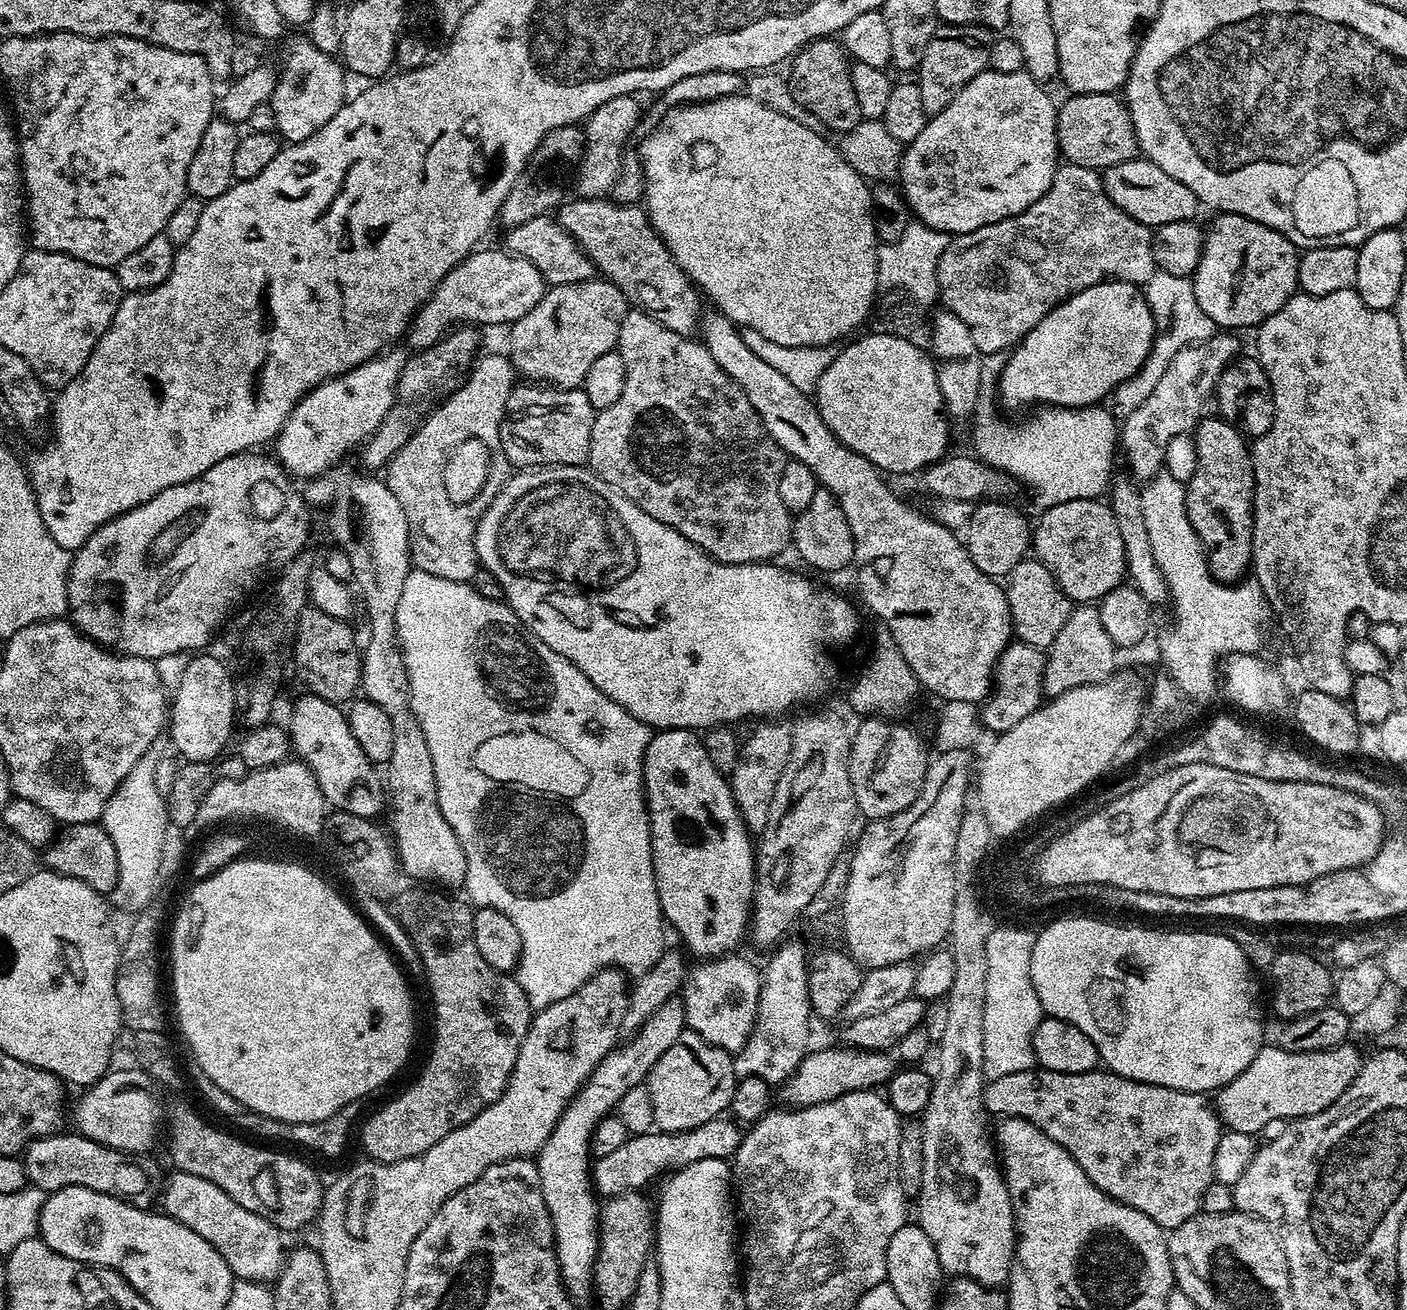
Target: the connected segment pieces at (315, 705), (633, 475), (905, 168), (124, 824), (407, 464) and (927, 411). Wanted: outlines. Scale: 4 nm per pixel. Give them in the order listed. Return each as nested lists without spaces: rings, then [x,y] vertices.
[[[311,694],[304,697],[292,708],[292,717],[286,723],[291,740],[291,751],[309,768],[322,790],[325,801],[335,811],[349,812],[367,820],[376,818],[386,808],[386,788],[377,765],[362,754],[362,746],[350,734],[347,715],[329,700]]]
[[[629,310],[622,318],[616,348],[622,362],[626,362],[626,386],[622,386],[622,395],[618,397],[618,402],[614,402],[614,406],[606,406],[595,413],[588,455],[591,471],[601,476],[610,487],[616,488],[623,496],[630,498],[634,506],[646,510],[650,518],[658,518],[658,522],[678,530],[682,538],[694,542],[694,546],[698,546],[706,555],[714,557],[721,564],[772,562],[780,558],[776,556],[782,555],[786,550],[789,551],[794,516],[786,510],[786,506],[782,506],[782,497],[778,494],[778,478],[782,474],[785,454],[778,446],[778,442],[770,438],[754,406],[750,406],[750,398],[746,398],[744,391],[729,378],[726,370],[722,370],[722,366],[718,366],[718,362],[710,358],[710,350],[706,350],[706,346],[699,339],[674,334],[674,330],[666,330],[662,322],[654,322],[654,318],[650,318],[639,310]]]
[[[985,70],[978,73],[970,82],[966,82],[966,86],[957,90],[950,106],[946,106],[946,110],[929,115],[927,122],[922,126],[922,134],[918,134],[918,138],[914,138],[903,149],[898,173],[898,187],[904,193],[904,201],[908,204],[908,211],[917,221],[945,234],[973,232],[982,226],[990,226],[994,222],[1002,222],[1006,218],[1022,214],[1022,210],[1034,206],[1034,202],[1038,202],[1038,198],[1042,198],[1042,194],[1046,194],[1046,190],[1050,190],[1060,156],[1060,147],[1056,141],[1058,104],[1057,101],[1054,102],[1048,97],[1048,92],[1044,88],[1047,87],[1041,81],[1035,80],[1032,75],[1025,71],[1002,74],[1001,72]]]
[[[159,747],[146,750],[144,757],[136,763],[134,770],[130,770],[130,774],[126,774],[104,807],[102,823],[106,834],[110,834],[110,842],[114,842],[114,850],[118,850],[120,879],[110,893],[110,904],[113,909],[121,908],[129,914],[137,913],[150,902],[154,874],[161,859],[162,838],[170,830],[168,805],[165,797],[160,796],[154,787],[154,766],[158,766],[161,755]]]
[[[492,352],[489,356],[481,355],[479,359],[473,363],[470,371],[463,377],[462,383],[455,392],[448,393],[446,399],[429,416],[425,415],[421,419],[416,432],[410,438],[410,442],[406,442],[406,446],[402,446],[402,450],[398,450],[395,458],[389,462],[386,469],[386,483],[388,488],[394,494],[394,498],[398,498],[398,506],[402,506],[403,512],[406,514],[406,522],[408,523],[408,545],[412,551],[412,563],[419,571],[426,574],[434,574],[438,578],[446,578],[453,580],[459,584],[471,581],[472,576],[476,573],[478,561],[476,559],[476,523],[490,506],[490,502],[496,496],[497,491],[503,486],[504,481],[510,475],[510,465],[506,454],[502,450],[502,438],[500,437],[500,427],[504,421],[504,413],[508,411],[508,399],[513,388],[518,384],[518,373],[512,366],[512,361],[507,355],[499,356],[498,353]]]
[[[883,330],[855,340],[848,342],[853,344],[845,343],[845,348],[837,351],[830,366],[826,366],[826,374],[822,374],[818,382],[814,399],[820,417],[847,448],[862,454],[862,458],[869,460],[881,472],[923,473],[925,468],[941,460],[949,451],[949,421],[942,411],[936,365],[931,355],[925,349],[923,352],[918,345],[911,344],[913,341],[909,337],[889,336]]]

